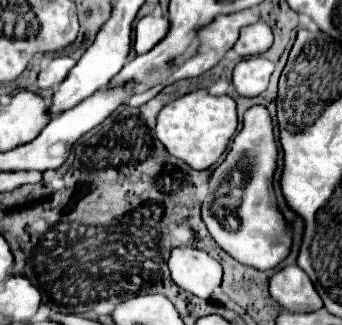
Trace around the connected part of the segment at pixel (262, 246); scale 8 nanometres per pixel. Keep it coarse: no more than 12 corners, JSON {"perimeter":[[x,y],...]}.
{"perimeter":[[265,106],[245,112],[213,170],[203,222],[241,264],[291,248],[273,202],[277,146]]}

